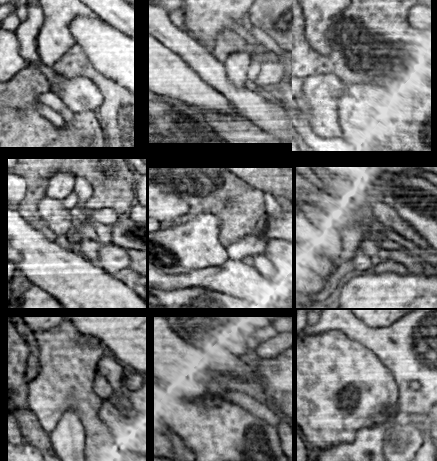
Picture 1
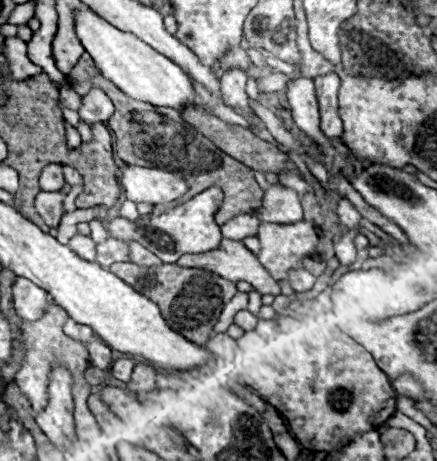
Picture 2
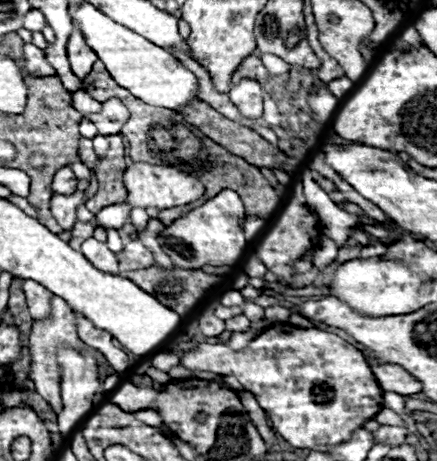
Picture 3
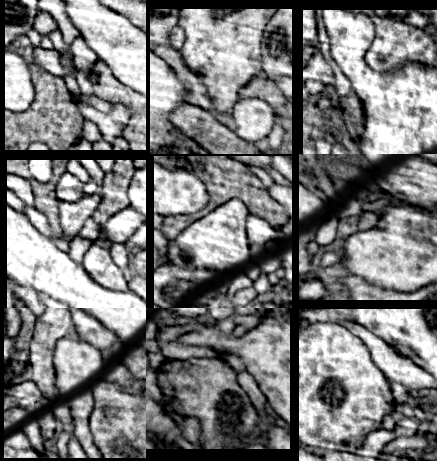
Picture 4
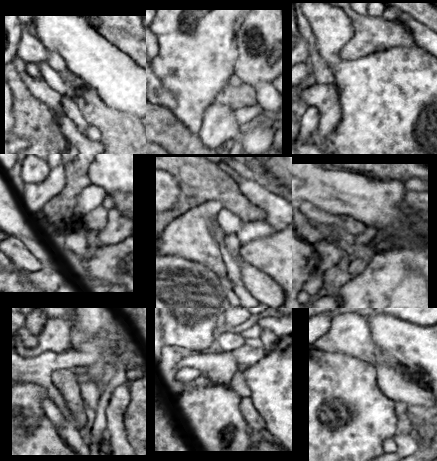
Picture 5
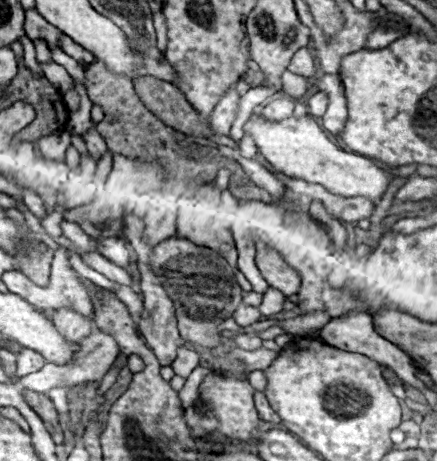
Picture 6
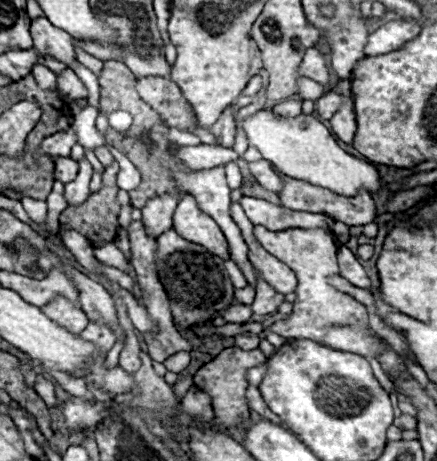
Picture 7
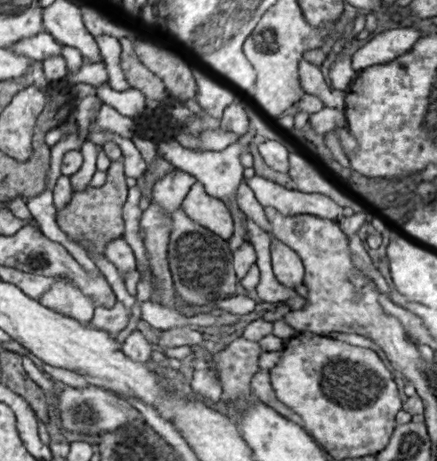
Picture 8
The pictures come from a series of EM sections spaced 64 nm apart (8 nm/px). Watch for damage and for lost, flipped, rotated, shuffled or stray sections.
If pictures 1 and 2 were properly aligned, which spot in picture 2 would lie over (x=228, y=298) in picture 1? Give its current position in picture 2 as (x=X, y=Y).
(x=223, y=280)

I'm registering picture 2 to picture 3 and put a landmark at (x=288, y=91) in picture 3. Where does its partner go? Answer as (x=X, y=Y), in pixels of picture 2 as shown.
(x=277, y=89)

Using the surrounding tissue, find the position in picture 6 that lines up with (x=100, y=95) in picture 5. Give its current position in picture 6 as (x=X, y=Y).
(x=101, y=68)

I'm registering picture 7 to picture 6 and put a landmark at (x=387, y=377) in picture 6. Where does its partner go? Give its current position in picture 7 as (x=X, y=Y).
(x=381, y=375)

